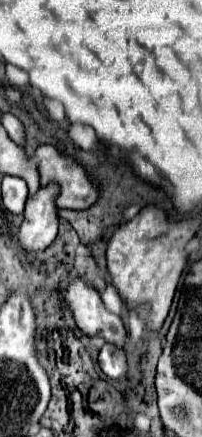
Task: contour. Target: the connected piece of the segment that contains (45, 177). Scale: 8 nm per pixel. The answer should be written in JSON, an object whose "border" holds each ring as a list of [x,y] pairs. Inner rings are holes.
{"border":[[[43,144],[35,150],[37,170],[41,186],[57,184],[59,194],[55,198],[57,208],[85,210],[97,200],[97,188],[91,186],[87,172],[71,158],[57,152],[55,146]]]}

